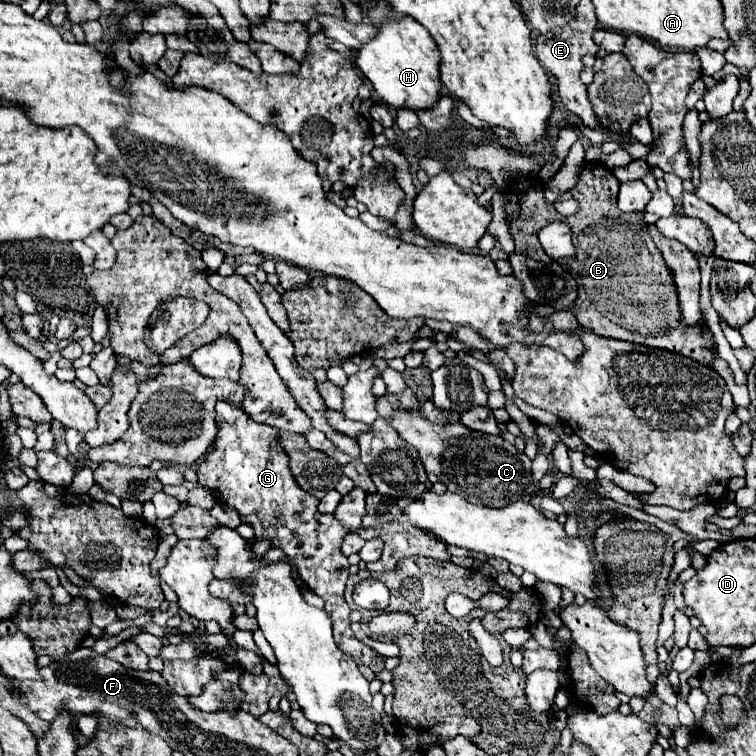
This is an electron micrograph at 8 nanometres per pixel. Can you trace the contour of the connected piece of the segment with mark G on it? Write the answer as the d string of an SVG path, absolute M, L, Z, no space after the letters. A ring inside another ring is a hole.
M221 400L221 418L217 418L217 438L213 450L197 468L199 482L213 490L225 504L233 506L241 520L255 528L257 538L271 538L273 546L281 548L299 568L301 580L311 592L325 600L325 612L333 622L337 646L357 664L369 666L373 672L383 670L381 656L359 642L349 628L349 606L343 598L349 578L349 562L341 552L345 530L333 516L317 510L317 498L297 486L289 474L289 454L279 442L279 430L269 424L253 422L243 408Z

